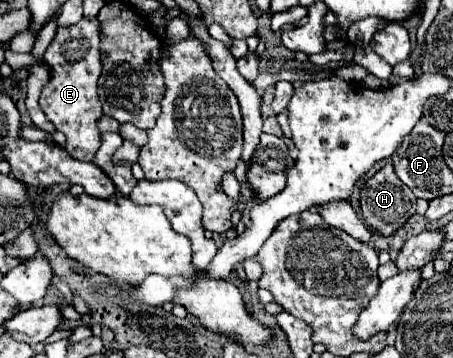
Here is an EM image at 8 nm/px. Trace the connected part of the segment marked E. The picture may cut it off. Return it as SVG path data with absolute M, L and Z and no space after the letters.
M81 19L73 27L59 27L43 59L49 63L53 77L41 92L39 105L55 129L65 133L65 151L73 159L91 161L101 145L97 119L103 115L101 103L97 99L97 77L101 75L99 21Z

